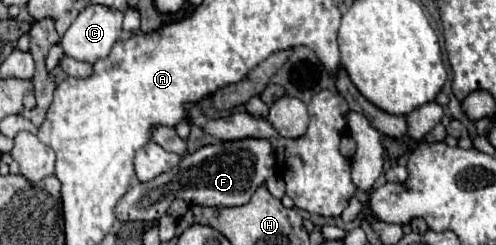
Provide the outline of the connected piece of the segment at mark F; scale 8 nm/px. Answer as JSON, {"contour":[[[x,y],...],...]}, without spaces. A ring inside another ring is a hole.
{"contour":[[[241,139],[241,141],[229,141],[229,143],[217,143],[217,145],[205,145],[197,149],[195,153],[185,155],[177,167],[171,171],[147,181],[147,183],[137,183],[133,185],[127,195],[119,201],[119,211],[117,217],[121,221],[153,221],[159,219],[161,215],[167,213],[169,205],[173,199],[183,199],[187,203],[199,203],[199,205],[209,205],[209,207],[237,207],[243,205],[251,199],[251,195],[261,187],[271,175],[275,173],[275,149],[267,139]]]}

